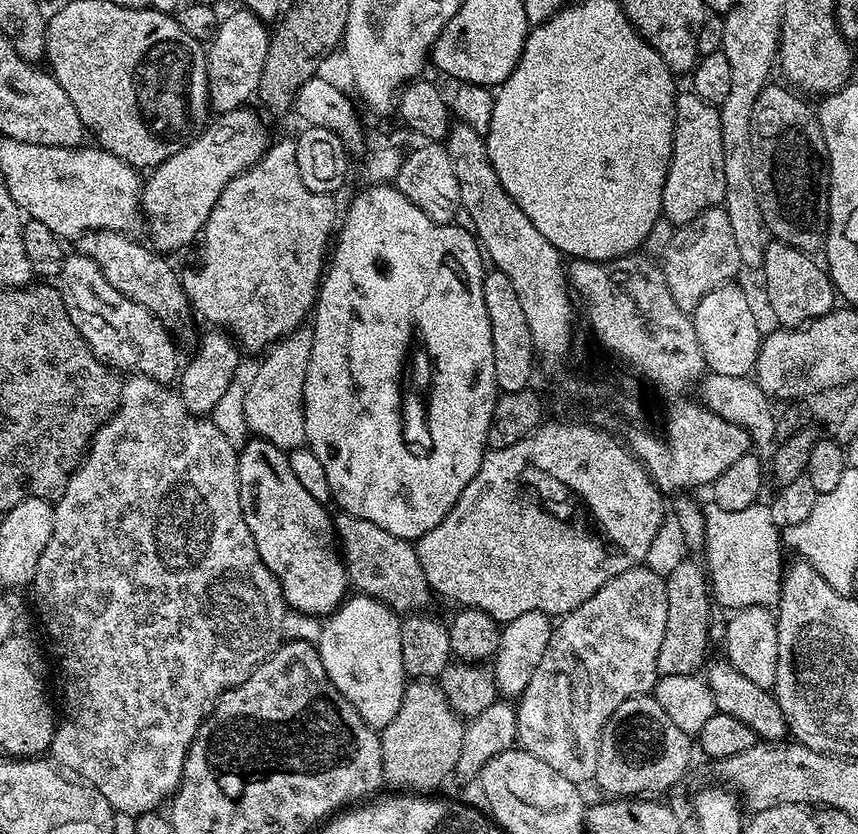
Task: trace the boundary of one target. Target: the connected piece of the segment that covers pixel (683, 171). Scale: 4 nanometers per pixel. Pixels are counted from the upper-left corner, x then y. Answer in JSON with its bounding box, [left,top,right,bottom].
[662,90,726,225]

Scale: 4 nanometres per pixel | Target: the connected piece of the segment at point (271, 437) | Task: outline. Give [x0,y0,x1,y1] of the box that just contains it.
[244,326,311,450]

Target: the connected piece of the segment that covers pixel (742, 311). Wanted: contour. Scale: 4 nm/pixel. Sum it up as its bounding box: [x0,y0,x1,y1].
[691,282,762,376]

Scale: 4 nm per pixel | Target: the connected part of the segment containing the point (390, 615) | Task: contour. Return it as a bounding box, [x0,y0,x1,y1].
[318,594,406,730]

